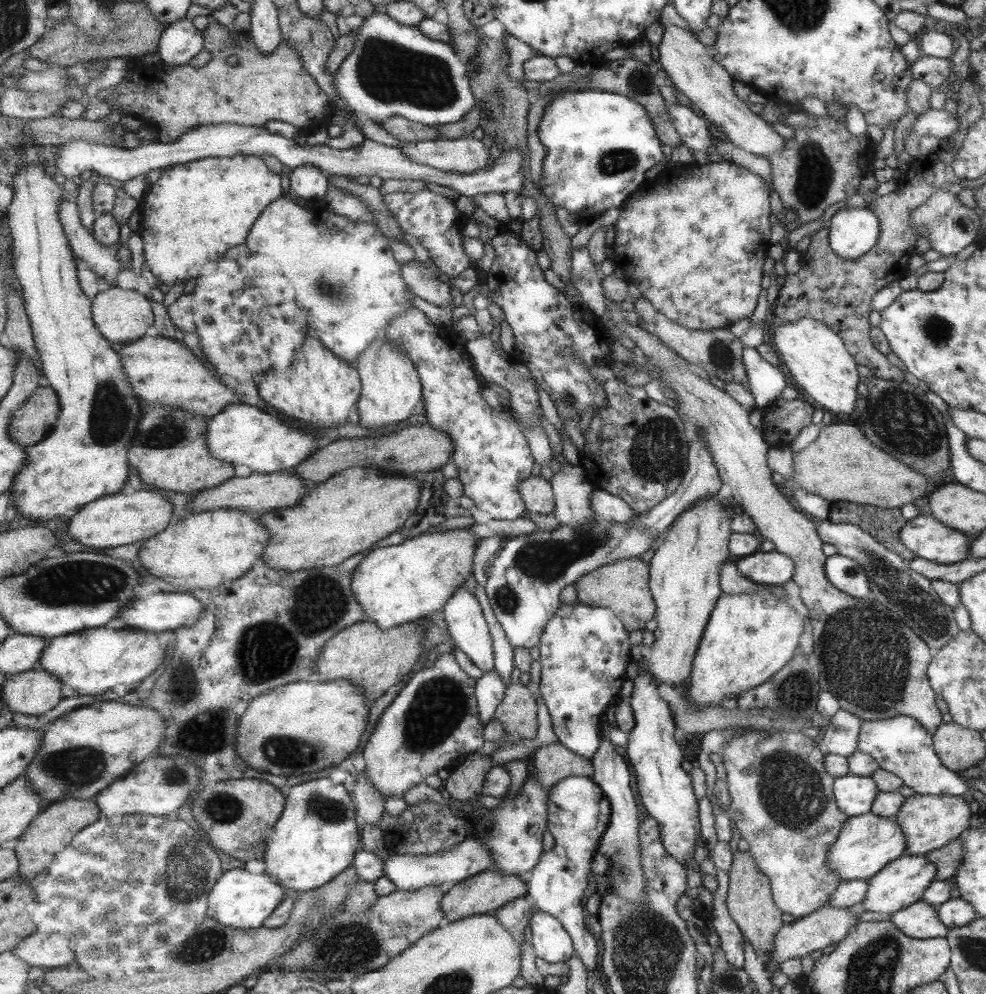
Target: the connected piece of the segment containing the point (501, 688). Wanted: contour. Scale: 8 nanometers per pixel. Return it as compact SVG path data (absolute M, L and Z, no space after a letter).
M493 671L483 673L476 680L475 696L477 708L480 712L480 720L485 723L491 720L497 705L504 697L506 685L499 679L499 676Z

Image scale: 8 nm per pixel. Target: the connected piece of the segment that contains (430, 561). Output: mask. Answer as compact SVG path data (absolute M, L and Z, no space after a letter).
M461 528L445 532L430 531L405 540L402 544L371 550L352 572L352 592L363 608L364 620L371 621L381 630L385 630L405 623L420 622L433 614L435 610L443 610L444 604L452 598L453 592L472 573L473 554L479 543L475 536Z

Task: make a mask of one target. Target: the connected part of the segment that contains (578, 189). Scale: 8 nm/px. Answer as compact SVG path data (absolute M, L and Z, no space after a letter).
M588 88L555 94L542 108L536 133L545 151L539 189L555 209L576 214L580 223L605 209L619 209L643 182L641 174L661 160L652 117L637 101L617 93Z

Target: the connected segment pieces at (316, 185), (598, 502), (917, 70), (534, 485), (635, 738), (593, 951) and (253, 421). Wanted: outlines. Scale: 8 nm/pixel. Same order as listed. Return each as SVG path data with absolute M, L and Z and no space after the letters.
M313 165L295 167L288 174L289 194L302 200L318 200L324 197L328 190L327 175L324 175Z
M594 488L593 492L591 492L589 507L591 507L593 514L603 517L611 524L622 523L625 525L627 523L627 528L629 528L629 520L635 514L621 498L599 488Z
M921 54L918 60L911 65L912 77L928 84L933 90L940 84L949 84L952 80L950 59L935 58Z
M529 476L520 482L519 493L529 512L549 514L555 510L555 497L548 480L540 476Z
M640 671L632 680L629 706L633 713L633 728L627 733L626 747L621 751L634 770L639 800L645 812L660 824L664 847L682 865L685 860L693 859L693 848L699 836L697 820L697 800L693 796L691 778L681 770L679 762L683 758L679 746L675 744L675 724L667 710L667 704L659 698L653 678L646 671Z
M568 776L558 780L549 789L548 800L548 822L547 830L554 839L551 849L543 852L536 867L532 869L531 877L528 879L528 895L533 899L535 911L548 913L553 916L564 927L565 932L572 940L572 948L578 958L582 960L587 975L599 977L599 960L597 960L597 940L591 936L591 940L585 940L585 922L583 922L583 906L581 898L587 886L587 874L589 874L589 862L595 854L595 848L600 846L601 835L609 824L611 818L611 802L604 796L600 785L595 784L590 778L583 776Z
M231 404L216 416L207 418L207 445L208 452L218 460L228 464L243 465L249 467L251 472L259 474L271 474L275 472L293 470L297 464L304 462L317 450L315 438L308 432L302 432L295 428L289 428L281 422L278 416L270 416L268 413L247 404Z

